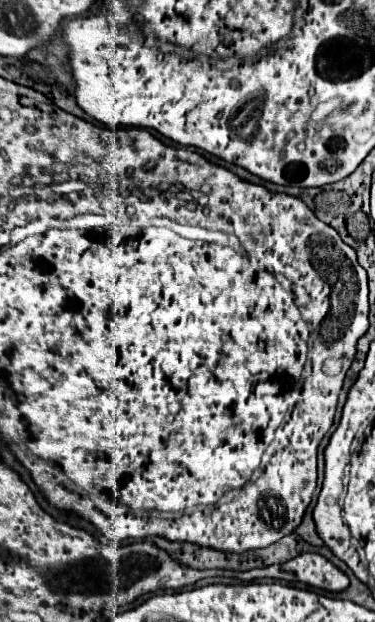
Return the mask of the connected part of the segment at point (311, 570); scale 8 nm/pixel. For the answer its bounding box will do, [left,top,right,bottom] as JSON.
[247,553,349,593]

